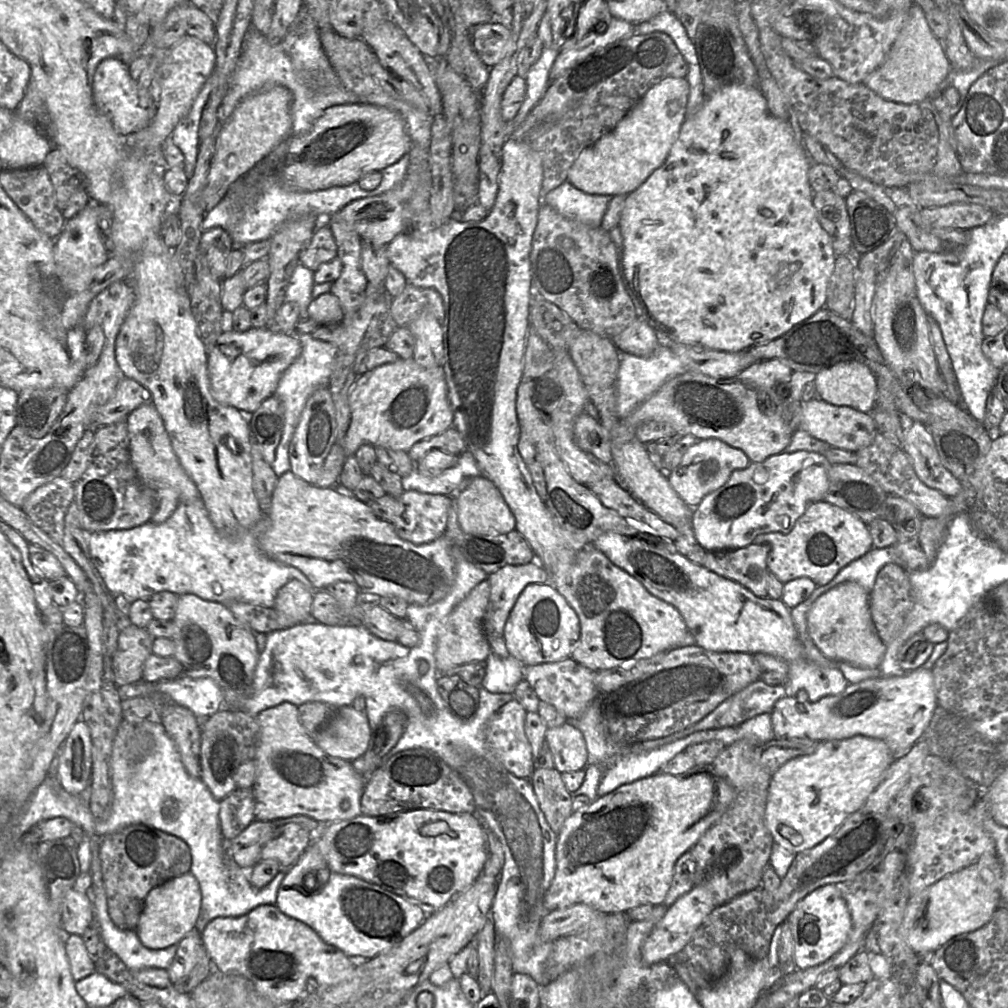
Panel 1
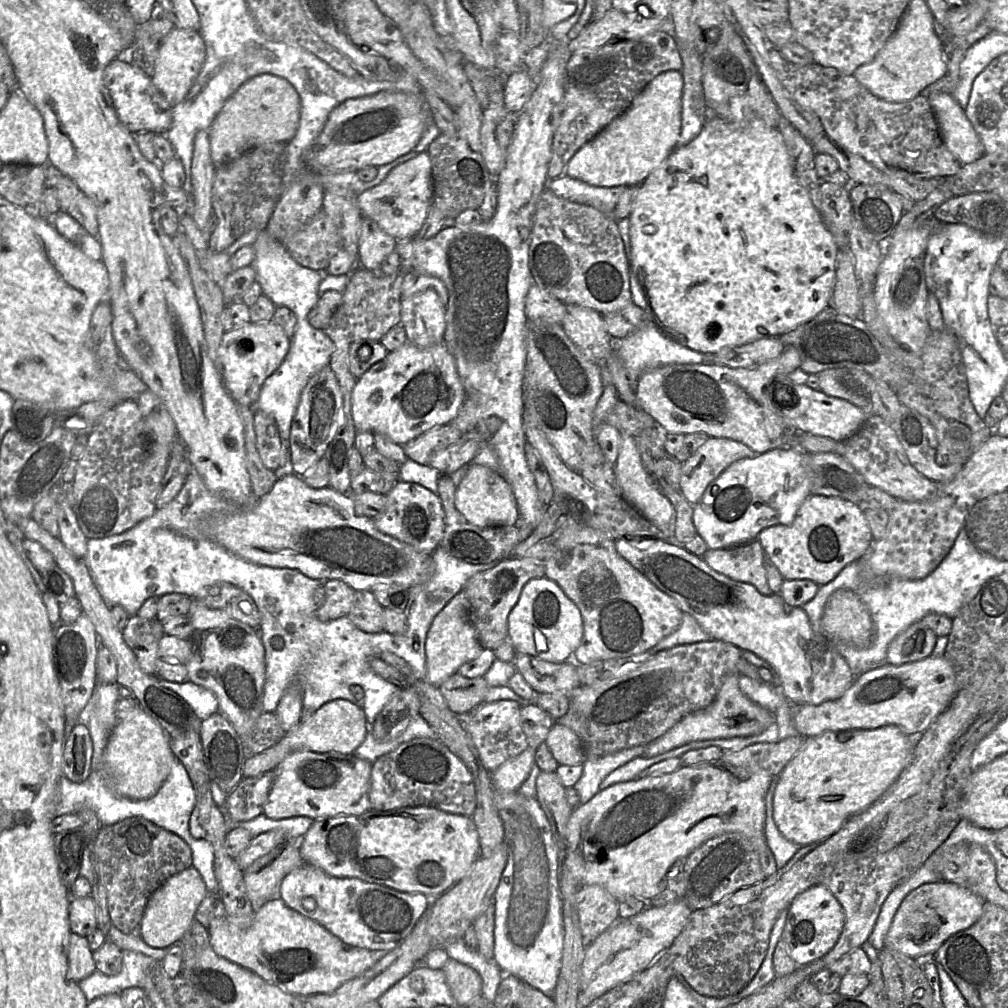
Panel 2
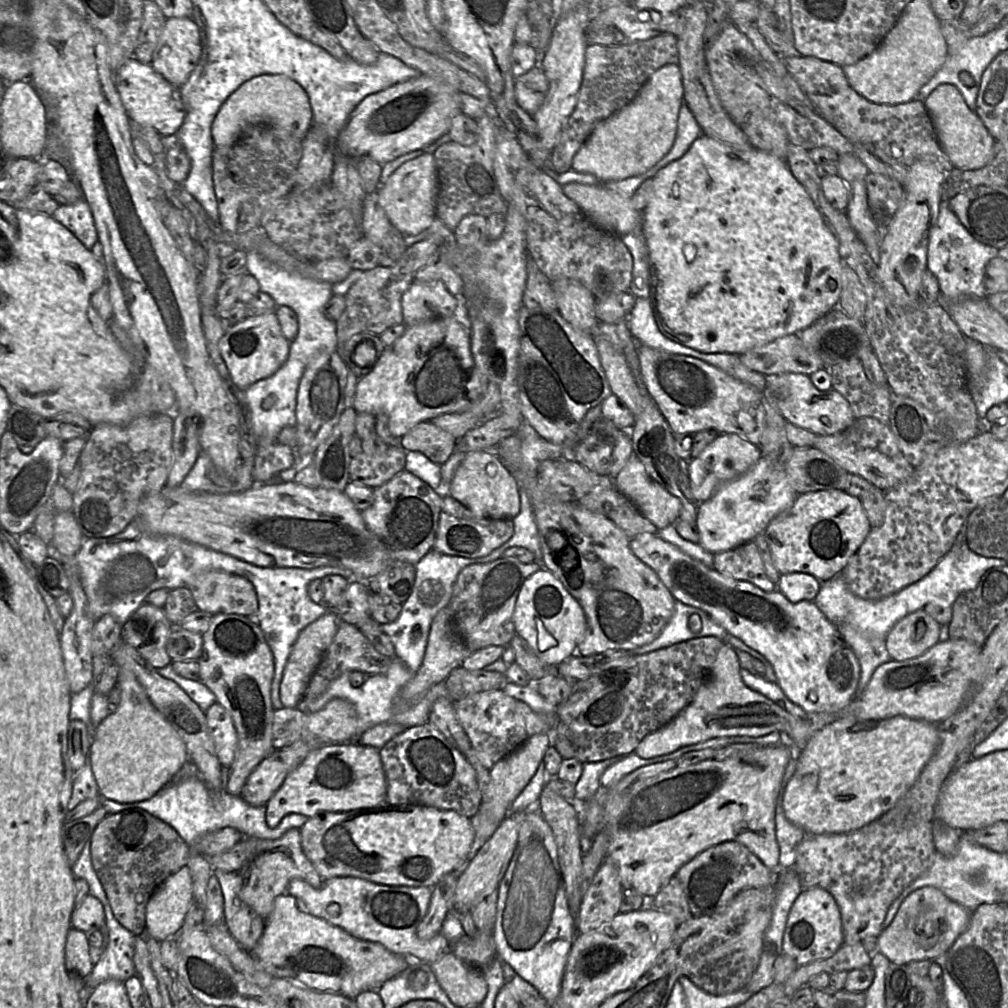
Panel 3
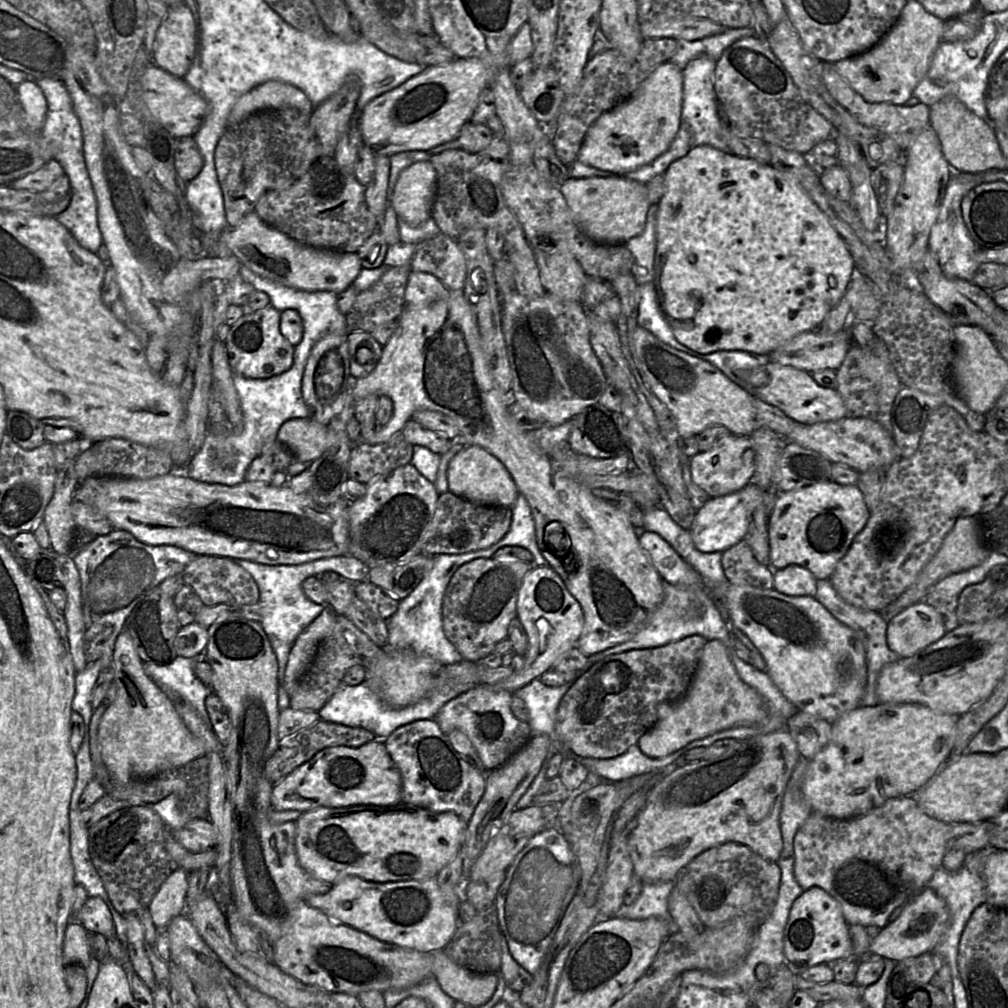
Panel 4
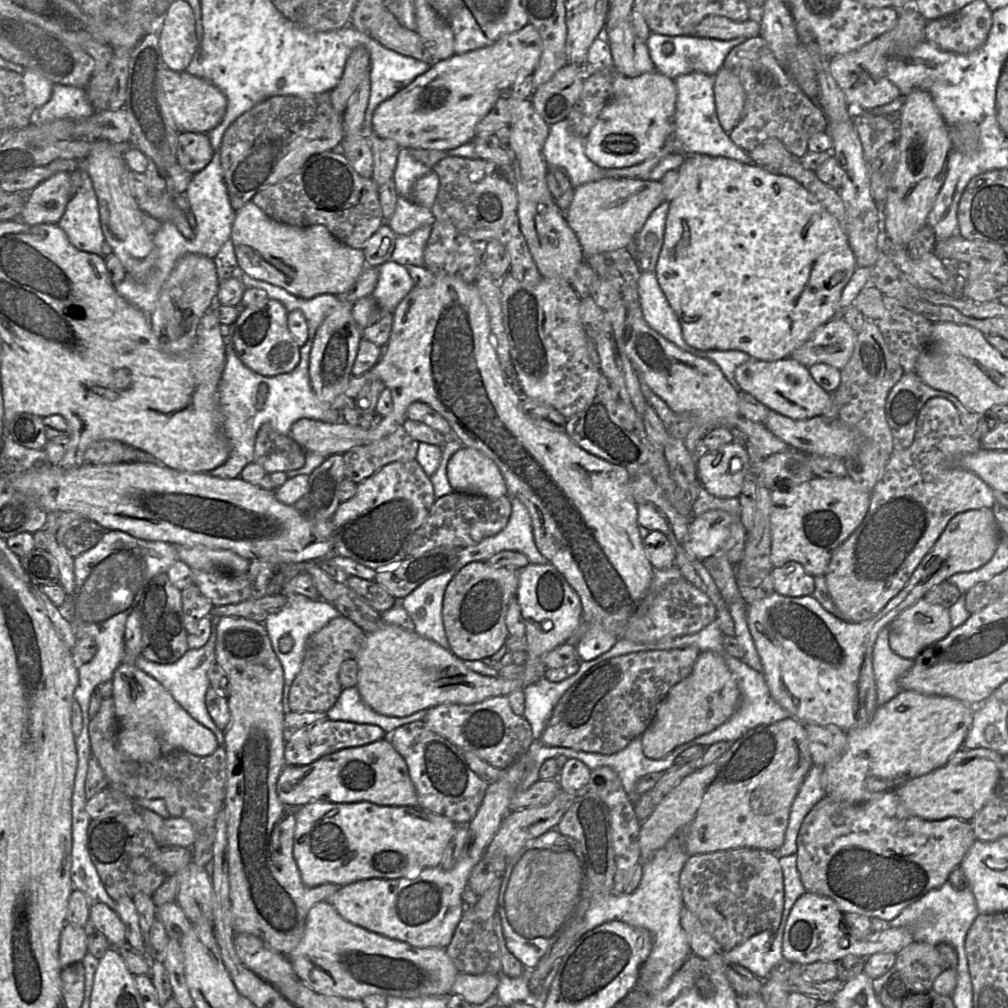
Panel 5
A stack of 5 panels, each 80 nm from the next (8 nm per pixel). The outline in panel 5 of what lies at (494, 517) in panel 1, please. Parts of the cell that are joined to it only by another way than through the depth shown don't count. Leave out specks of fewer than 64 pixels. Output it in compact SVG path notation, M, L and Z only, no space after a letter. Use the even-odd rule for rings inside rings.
M463 447L451 457L447 477L454 492L490 498L508 495L504 478L496 463L474 448Z

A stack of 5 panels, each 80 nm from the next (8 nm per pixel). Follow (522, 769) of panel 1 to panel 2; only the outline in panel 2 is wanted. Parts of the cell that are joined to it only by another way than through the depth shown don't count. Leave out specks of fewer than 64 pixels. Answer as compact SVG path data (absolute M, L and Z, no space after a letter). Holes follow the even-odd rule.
M499 700L491 703L482 702L466 715L458 715L464 718L463 726L473 740L483 765L490 773L529 747L522 727L521 708L516 701Z

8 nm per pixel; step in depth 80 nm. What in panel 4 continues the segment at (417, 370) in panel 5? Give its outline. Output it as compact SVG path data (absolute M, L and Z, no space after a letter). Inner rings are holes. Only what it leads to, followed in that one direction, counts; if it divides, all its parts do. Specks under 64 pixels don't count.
M463 289L450 290L447 298L431 304L405 306L397 320L397 328L384 346L376 367L367 376L354 380L350 393L355 403L372 394L388 396L393 402L390 420L367 444L378 445L389 441L394 435L402 433L405 424L416 411L432 410L449 416L457 424L460 435L453 442L461 443L463 448L479 446L505 466L519 493L530 505L538 549L547 565L561 577L582 607L584 625L576 646L583 655L590 657L629 641L647 625L664 600L663 580L641 548L638 531L626 514L595 496L583 483L586 475L619 475L631 471L631 458L626 455L611 459L592 458L575 453L569 446L561 451L554 451L549 456L539 449L510 412L510 406L515 403L512 392L503 393L493 378L477 318L464 297ZM295 418L280 427L277 440L293 453L295 462L311 463L335 442L335 434L314 419ZM551 547L558 548L559 551L552 554Z

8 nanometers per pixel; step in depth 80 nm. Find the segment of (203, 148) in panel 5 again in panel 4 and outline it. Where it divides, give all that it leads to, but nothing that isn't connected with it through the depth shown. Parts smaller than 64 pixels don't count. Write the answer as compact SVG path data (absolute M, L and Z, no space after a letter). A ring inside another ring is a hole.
M193 136L178 138L174 154L174 165L179 177L183 181L189 182L200 173L203 164L203 157Z

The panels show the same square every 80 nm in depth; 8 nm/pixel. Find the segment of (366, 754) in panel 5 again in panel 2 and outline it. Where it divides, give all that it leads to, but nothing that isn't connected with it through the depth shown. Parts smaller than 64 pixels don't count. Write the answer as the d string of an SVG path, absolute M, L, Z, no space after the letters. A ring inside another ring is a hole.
M294 752L273 770L274 782L262 813L273 820L307 816L314 821L339 815L363 814L371 810L369 790L372 765L355 753Z

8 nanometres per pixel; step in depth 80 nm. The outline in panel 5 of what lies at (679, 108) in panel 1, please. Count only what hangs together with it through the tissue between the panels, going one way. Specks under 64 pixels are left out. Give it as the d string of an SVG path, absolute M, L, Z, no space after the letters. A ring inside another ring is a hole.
M655 70L639 77L619 75L613 83L613 96L600 112L586 137L585 153L597 166L620 169L637 165L661 151L673 135L673 118L676 109L677 88L674 79Z

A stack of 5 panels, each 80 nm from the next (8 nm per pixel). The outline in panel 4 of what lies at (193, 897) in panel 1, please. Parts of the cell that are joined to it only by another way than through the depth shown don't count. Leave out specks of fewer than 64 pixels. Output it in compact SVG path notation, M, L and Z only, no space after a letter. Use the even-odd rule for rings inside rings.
M178 867L161 884L148 909L156 927L163 930L170 921L186 912L188 872Z

